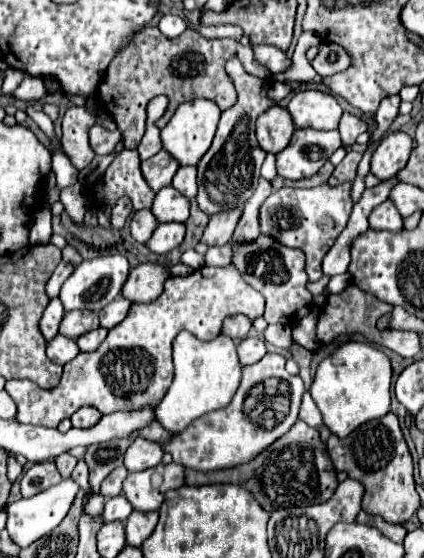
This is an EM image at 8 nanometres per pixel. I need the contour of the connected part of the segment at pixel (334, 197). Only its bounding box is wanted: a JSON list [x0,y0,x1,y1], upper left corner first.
[260,183,354,283]

